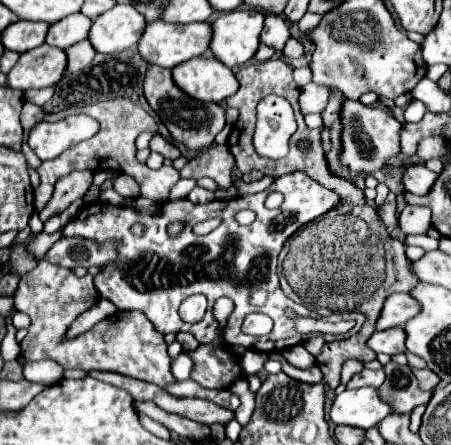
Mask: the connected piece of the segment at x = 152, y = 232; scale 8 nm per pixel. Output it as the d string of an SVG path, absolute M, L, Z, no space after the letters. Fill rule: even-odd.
M292 172L286 176L276 178L272 188L282 188L284 204L278 210L268 210L264 200L266 192L240 196L232 200L212 200L208 204L192 204L190 200L178 202L164 202L164 210L158 216L146 216L134 212L124 206L110 206L110 204L84 204L80 214L76 214L70 222L62 226L62 236L80 236L94 240L96 244L116 240L118 260L114 266L106 266L100 274L94 276L94 286L102 298L110 300L118 310L138 310L144 312L146 318L154 324L154 328L162 334L168 332L190 332L196 336L198 342L212 342L220 334L220 326L212 316L212 306L220 296L228 296L234 302L234 310L230 314L230 326L226 328L226 340L232 346L242 346L248 350L258 352L276 352L282 348L286 340L290 346L306 342L308 336L294 330L294 320L286 316L286 308L292 310L296 304L290 300L278 280L278 254L284 242L302 226L316 220L318 216L330 212L332 208L340 206L340 196L312 178L304 176L302 172ZM238 210L254 210L256 220L250 226L240 226L236 222ZM210 218L220 218L220 226L208 232L206 236L196 236L192 232L196 222L204 222ZM140 222L144 226L142 236L134 236L130 228ZM170 222L184 222L184 230L178 236L168 234ZM192 294L206 294L208 296L208 312L204 320L198 324L186 324L178 316L178 306L184 298ZM262 312L274 320L274 330L268 336L248 336L242 332L242 322L248 314Z

